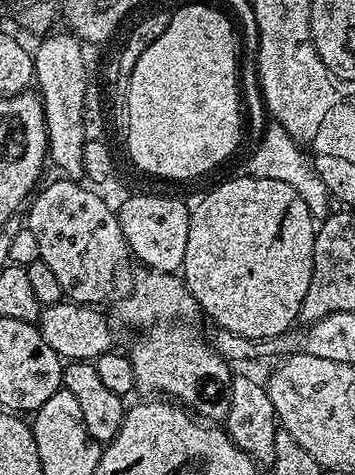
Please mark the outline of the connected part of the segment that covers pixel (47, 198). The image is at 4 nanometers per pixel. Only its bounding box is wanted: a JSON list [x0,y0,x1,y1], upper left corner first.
[27,177,129,306]

